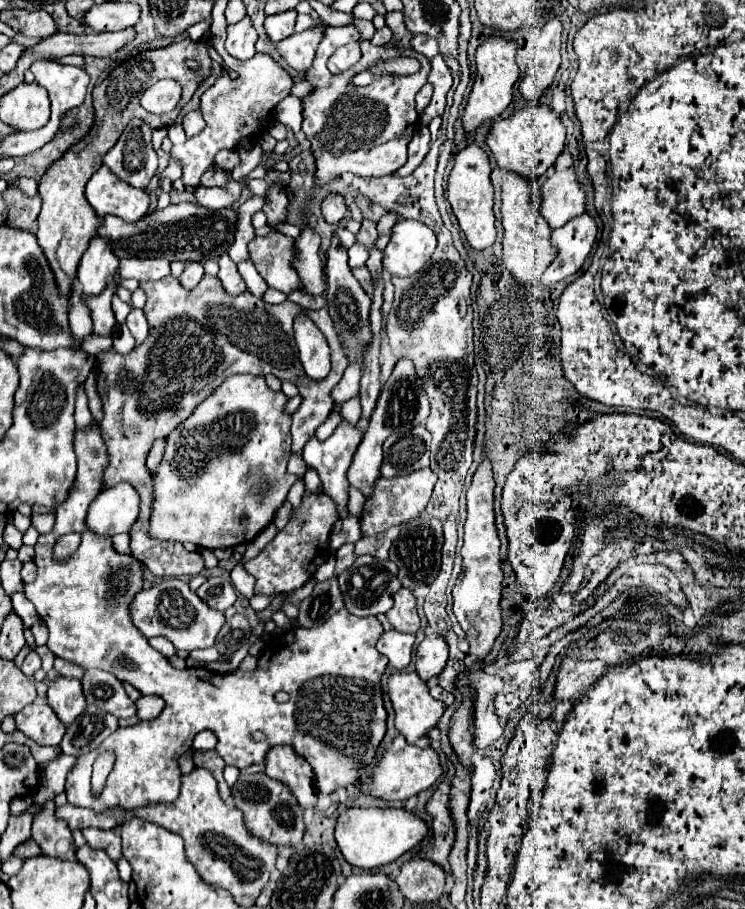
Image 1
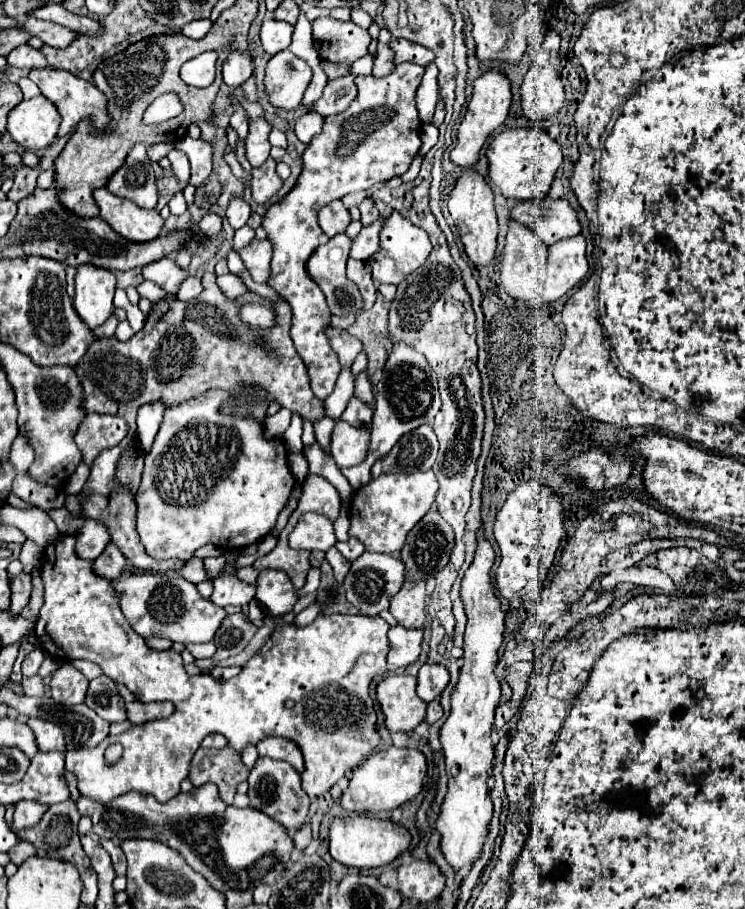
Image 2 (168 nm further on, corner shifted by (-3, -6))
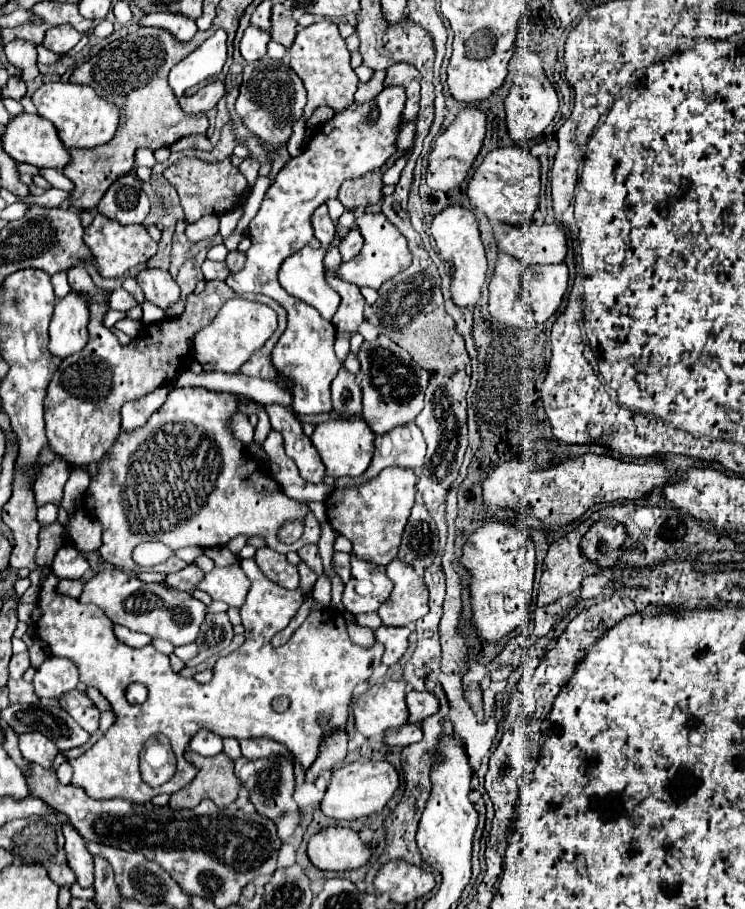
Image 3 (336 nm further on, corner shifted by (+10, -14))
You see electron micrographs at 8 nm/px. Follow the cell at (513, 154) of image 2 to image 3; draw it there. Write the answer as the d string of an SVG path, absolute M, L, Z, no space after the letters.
M506 146L492 150L484 162L476 168L468 182L470 204L486 214L490 222L504 222L512 226L522 226L532 222L538 208L540 194L540 162L528 150L518 146Z

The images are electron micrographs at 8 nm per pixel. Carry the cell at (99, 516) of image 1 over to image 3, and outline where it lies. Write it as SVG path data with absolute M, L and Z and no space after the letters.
M62 546L52 562L52 572L60 580L80 580L88 570L88 562L82 560L82 554L74 546Z

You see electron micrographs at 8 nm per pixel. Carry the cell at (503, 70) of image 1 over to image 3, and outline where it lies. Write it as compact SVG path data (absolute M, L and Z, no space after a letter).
M466 108L464 112L460 112L456 116L456 120L436 138L436 142L430 150L426 184L432 190L442 190L442 192L448 192L448 190L460 186L472 170L472 164L474 164L474 160L482 148L484 134L486 134L486 116L480 110Z

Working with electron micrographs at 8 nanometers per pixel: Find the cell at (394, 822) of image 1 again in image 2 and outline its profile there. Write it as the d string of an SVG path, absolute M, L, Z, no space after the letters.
M351 816L351 818L339 818L331 824L331 836L329 836L329 852L331 856L353 868L381 868L389 862L393 862L403 850L411 844L411 834L405 826L399 826L391 820L377 820L377 818L365 818L365 816Z

